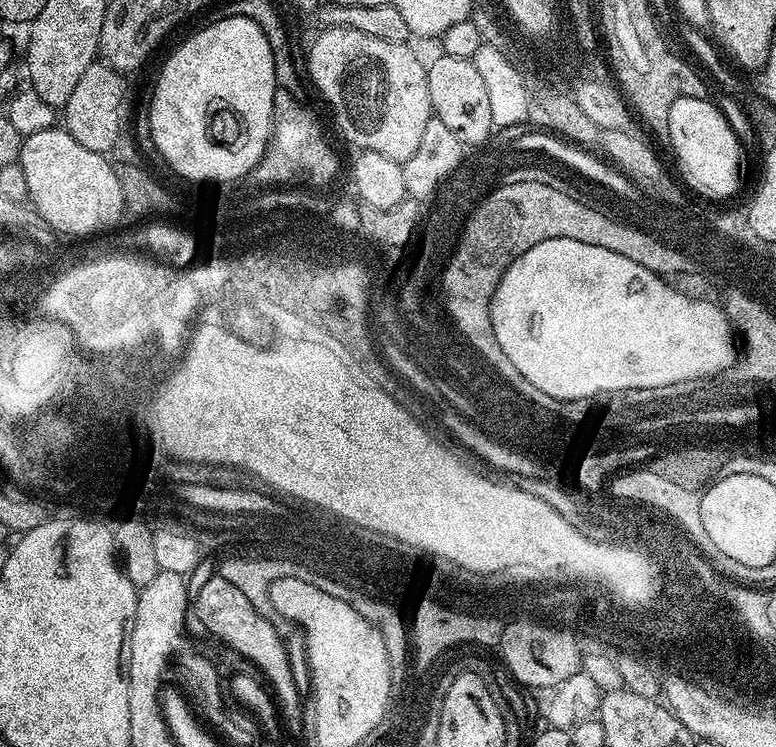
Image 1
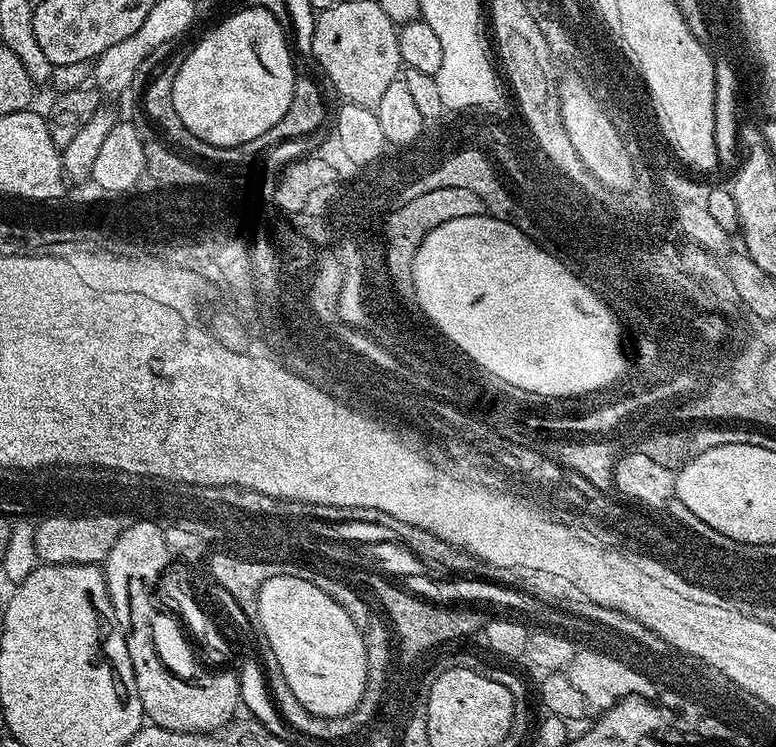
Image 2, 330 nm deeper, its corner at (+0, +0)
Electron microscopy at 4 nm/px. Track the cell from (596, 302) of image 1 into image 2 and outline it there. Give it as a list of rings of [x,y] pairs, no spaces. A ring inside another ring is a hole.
[[[452,218],[450,222],[442,222],[442,226],[426,234],[426,238],[418,246],[415,258],[412,259],[412,265],[410,287],[416,292],[416,303],[419,304],[427,323],[448,332],[451,340],[456,340],[457,346],[462,346],[466,349],[466,354],[474,357],[474,362],[478,362],[486,370],[496,372],[498,378],[512,380],[513,386],[536,388],[536,392],[546,394],[574,394],[584,392],[584,388],[604,387],[608,380],[616,377],[616,372],[620,372],[620,352],[616,352],[616,344],[608,333],[612,329],[612,316],[608,316],[608,312],[604,312],[604,308],[600,308],[600,304],[596,304],[596,300],[592,300],[592,296],[588,296],[588,292],[584,292],[580,284],[570,282],[570,270],[562,271],[559,266],[553,266],[544,252],[528,252],[528,244],[520,244],[520,236],[512,236],[512,228],[496,228],[496,220],[476,222]]]

